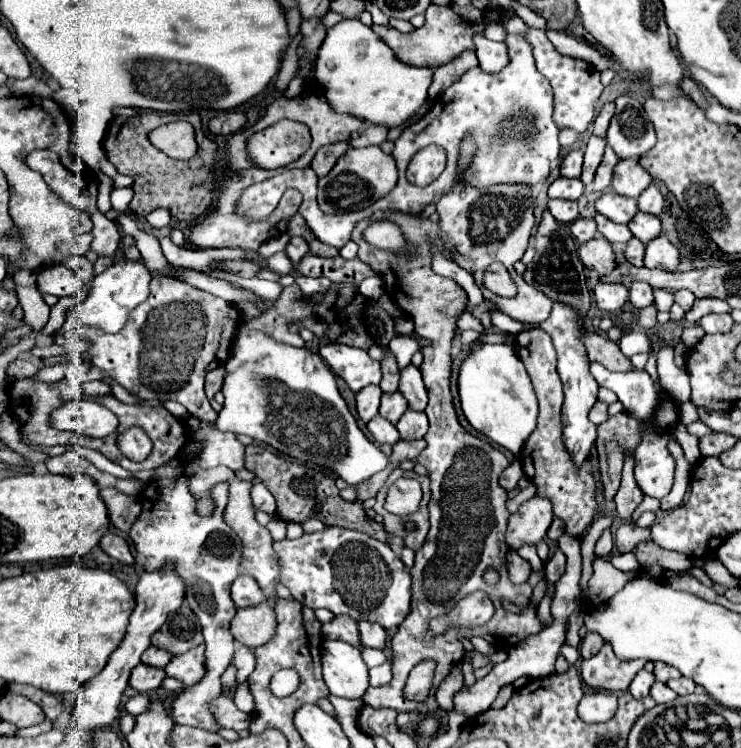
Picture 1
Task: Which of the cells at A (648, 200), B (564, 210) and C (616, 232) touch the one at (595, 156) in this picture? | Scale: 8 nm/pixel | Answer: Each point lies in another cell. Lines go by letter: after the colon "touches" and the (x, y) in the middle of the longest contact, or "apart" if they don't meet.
A: apart
B: apart
C: apart

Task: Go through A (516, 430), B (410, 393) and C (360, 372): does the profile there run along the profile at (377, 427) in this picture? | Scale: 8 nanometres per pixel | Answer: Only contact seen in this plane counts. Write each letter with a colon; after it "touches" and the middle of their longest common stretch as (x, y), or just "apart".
A: apart
B: apart
C: apart

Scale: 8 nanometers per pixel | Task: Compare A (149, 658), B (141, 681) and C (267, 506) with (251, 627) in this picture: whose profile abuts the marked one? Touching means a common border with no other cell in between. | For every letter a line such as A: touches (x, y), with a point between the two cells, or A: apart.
A: apart
B: apart
C: apart

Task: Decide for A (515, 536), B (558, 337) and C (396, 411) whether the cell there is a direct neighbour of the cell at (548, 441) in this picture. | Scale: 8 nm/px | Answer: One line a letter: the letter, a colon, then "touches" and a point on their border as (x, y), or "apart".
A: touches (550, 501)
B: touches (562, 400)
C: apart

